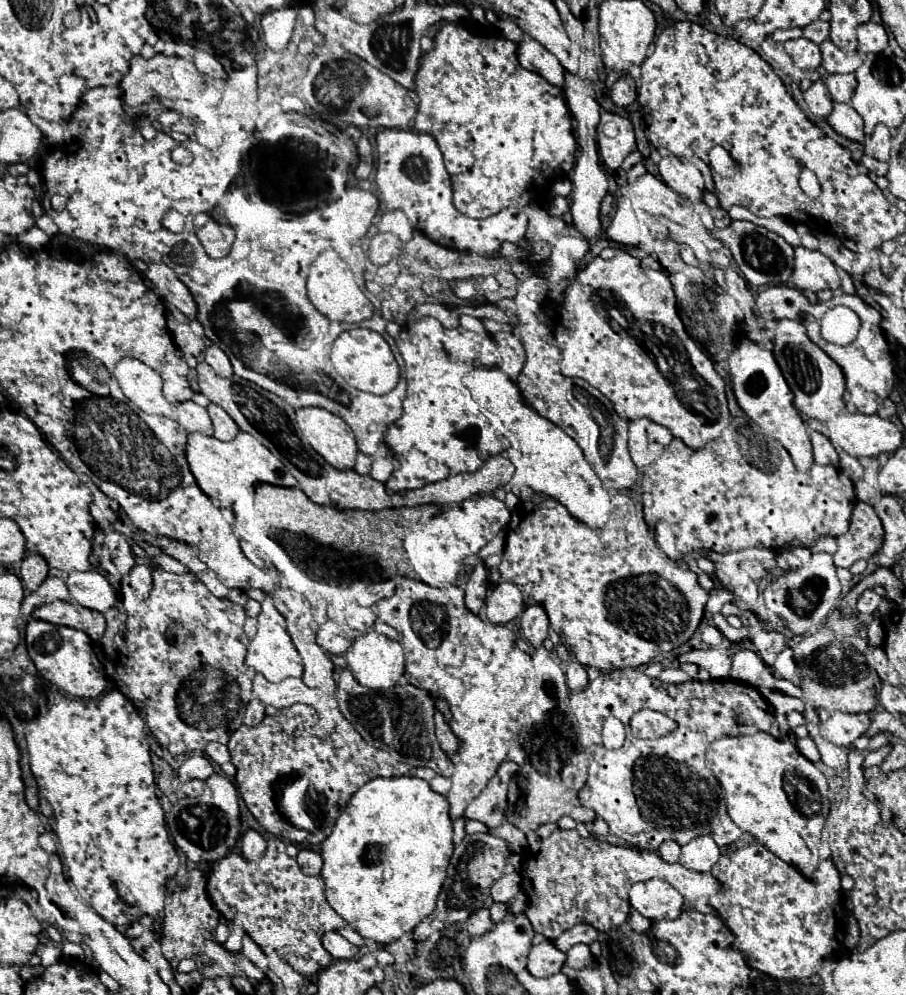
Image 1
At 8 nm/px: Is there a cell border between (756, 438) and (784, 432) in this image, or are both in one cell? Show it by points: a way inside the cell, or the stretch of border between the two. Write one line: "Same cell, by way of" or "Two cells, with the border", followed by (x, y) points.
Two cells, with the border (743, 415), (757, 423), (776, 441), (779, 441), (786, 448), (786, 451), (790, 453), (790, 457), (792, 457), (796, 467), (800, 469)

